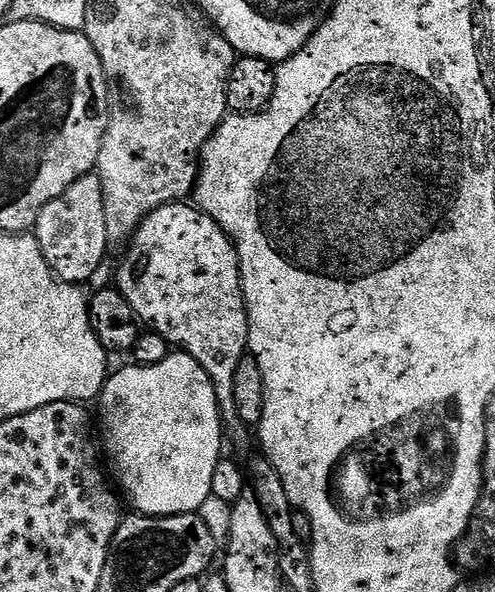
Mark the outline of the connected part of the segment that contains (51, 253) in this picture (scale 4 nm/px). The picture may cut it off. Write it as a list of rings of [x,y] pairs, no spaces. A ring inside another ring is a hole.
[[[91,171],[84,177],[77,177],[63,193],[52,198],[38,213],[32,233],[37,237],[44,259],[58,280],[66,281],[70,285],[86,283],[86,280],[101,267],[102,260],[106,257],[106,245],[111,242],[104,215],[102,180],[98,178],[97,172]]]

